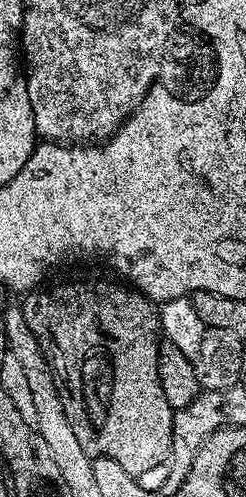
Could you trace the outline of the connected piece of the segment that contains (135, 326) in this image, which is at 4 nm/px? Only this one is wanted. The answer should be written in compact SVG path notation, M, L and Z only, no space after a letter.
M96 280L93 284L45 287L27 293L22 307L26 326L30 326L34 338L38 338L38 346L42 346L62 398L66 418L70 418L70 427L79 444L89 449L93 457L122 466L126 474L144 478L147 472L154 471L160 463L163 465L172 455L174 409L170 402L166 402L166 394L162 394L158 380L162 333L157 305L140 292L120 284Z

